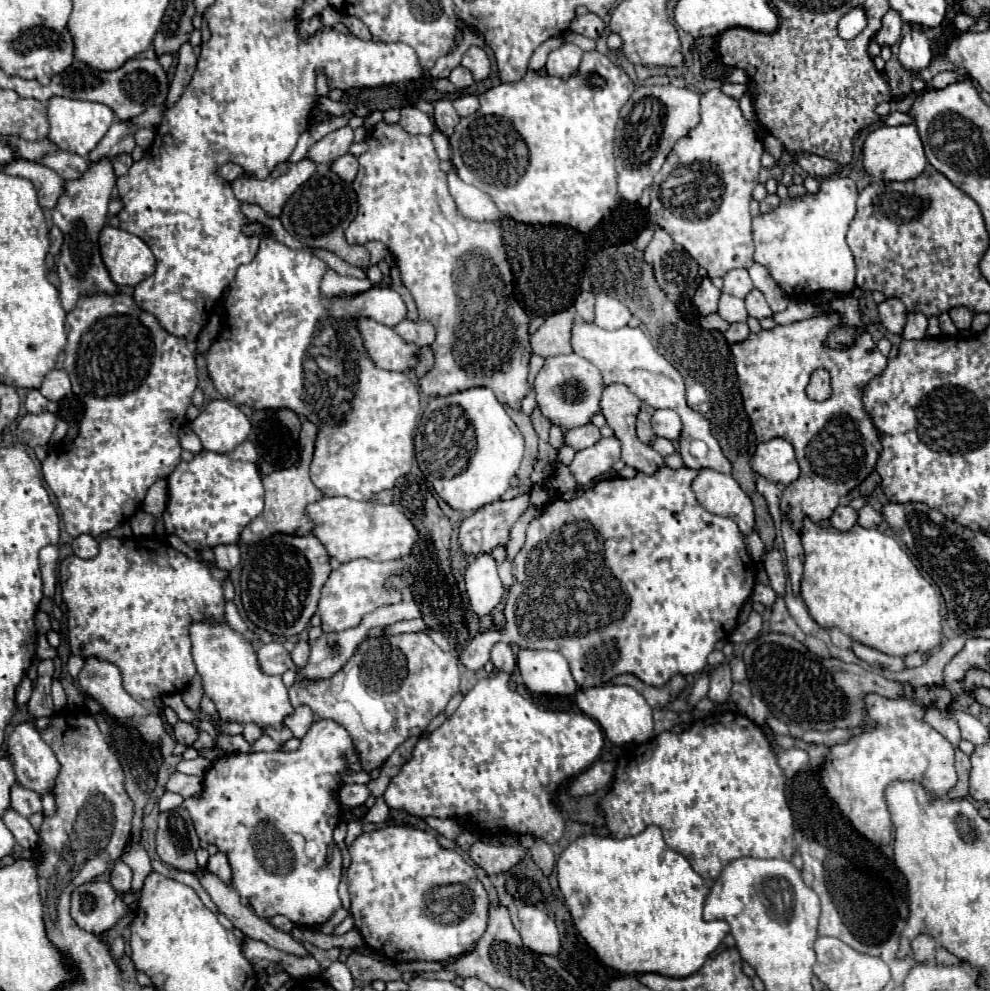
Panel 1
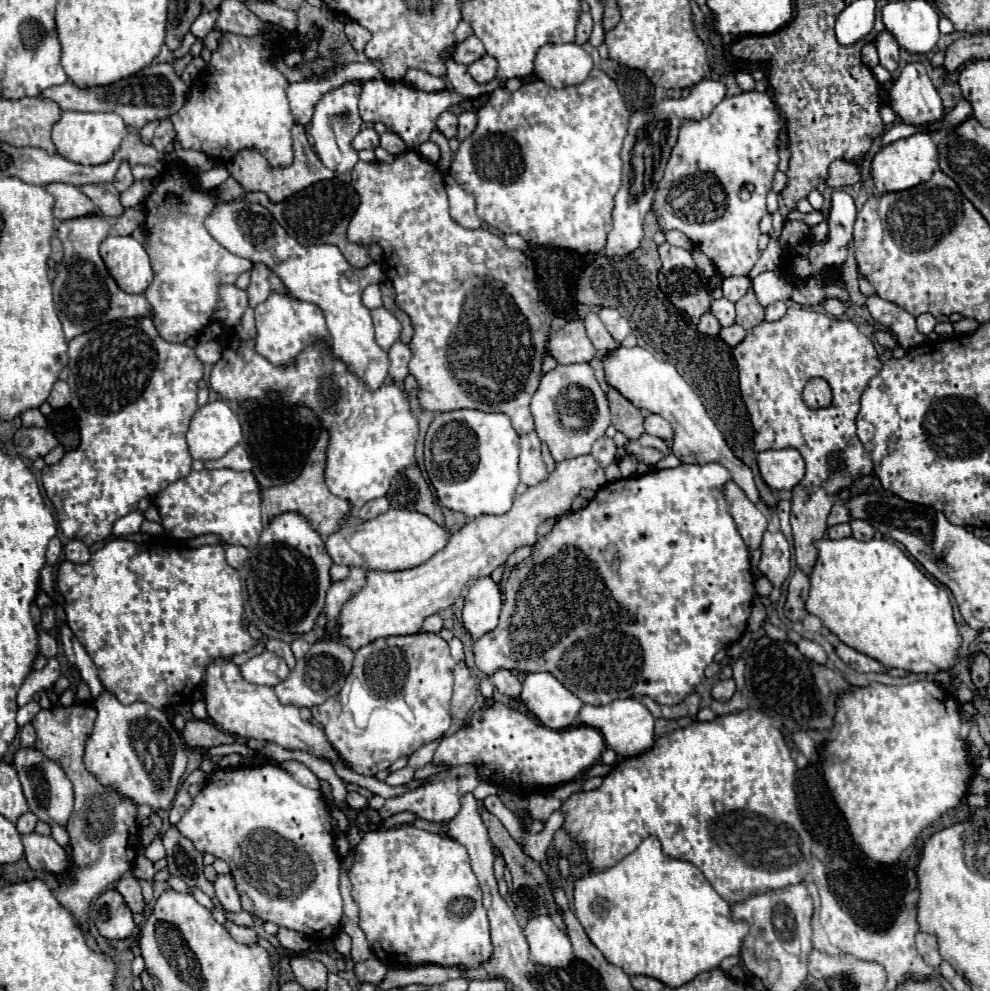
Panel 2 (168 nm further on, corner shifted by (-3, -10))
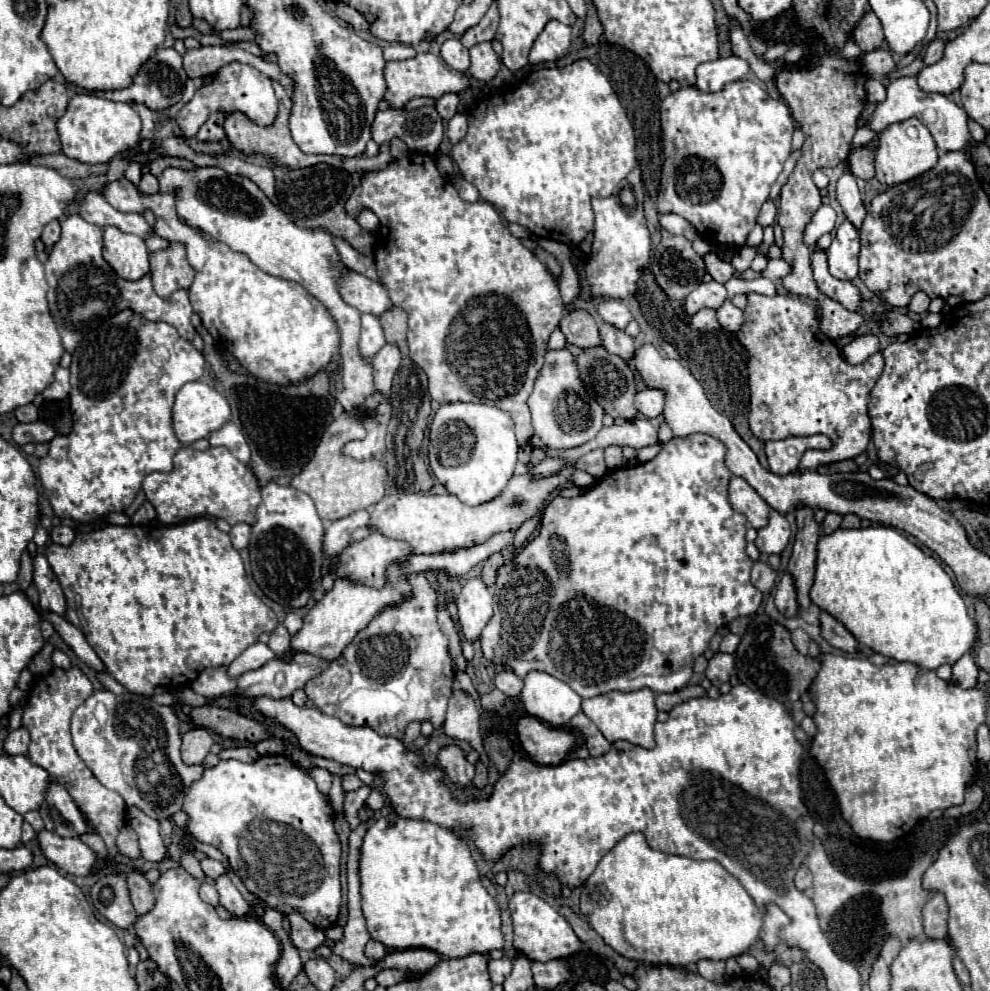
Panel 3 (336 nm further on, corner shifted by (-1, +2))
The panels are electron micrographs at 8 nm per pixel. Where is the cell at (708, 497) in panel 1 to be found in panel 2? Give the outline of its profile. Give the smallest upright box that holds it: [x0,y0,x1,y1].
[723,482,767,550]

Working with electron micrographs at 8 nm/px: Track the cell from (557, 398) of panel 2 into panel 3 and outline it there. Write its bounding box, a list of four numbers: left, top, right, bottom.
[529,348,603,448]

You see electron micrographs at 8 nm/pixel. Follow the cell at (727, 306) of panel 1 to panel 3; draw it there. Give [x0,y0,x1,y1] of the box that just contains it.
[683,282,727,316]

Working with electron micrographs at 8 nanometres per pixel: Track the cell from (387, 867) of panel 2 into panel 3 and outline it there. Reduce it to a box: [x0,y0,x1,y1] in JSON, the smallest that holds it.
[361,812,503,958]

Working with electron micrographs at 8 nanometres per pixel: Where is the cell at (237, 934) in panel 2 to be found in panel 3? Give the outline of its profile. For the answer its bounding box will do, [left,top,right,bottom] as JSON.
[199,882,219,906]

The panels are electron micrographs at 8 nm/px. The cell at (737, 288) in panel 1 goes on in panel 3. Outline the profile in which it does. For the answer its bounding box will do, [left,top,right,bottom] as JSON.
[703,254,735,284]

